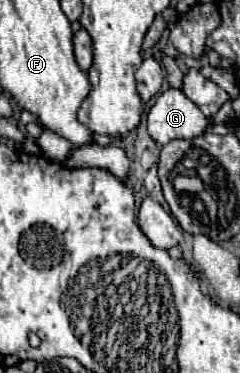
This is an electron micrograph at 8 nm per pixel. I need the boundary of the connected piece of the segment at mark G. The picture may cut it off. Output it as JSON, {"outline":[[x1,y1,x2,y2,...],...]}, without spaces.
{"outline":[[170,87,148,111,148,133,160,145,172,139,194,139,202,135,208,125,214,125,212,117,206,117,182,89]]}

